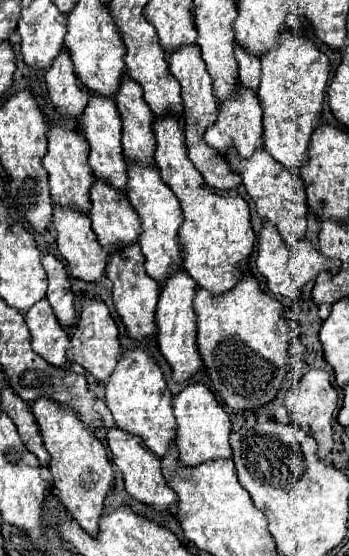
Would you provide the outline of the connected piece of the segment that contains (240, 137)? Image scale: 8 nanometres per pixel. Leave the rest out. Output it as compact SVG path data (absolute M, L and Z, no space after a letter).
M244 85L238 87L236 91L236 99L222 103L218 109L218 123L208 127L204 139L216 149L220 151L220 155L226 155L230 149L234 149L240 157L250 157L258 147L264 145L262 141L264 137L264 129L262 129L262 107L258 103L258 97L254 91L246 89Z

